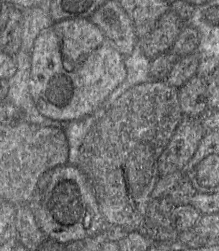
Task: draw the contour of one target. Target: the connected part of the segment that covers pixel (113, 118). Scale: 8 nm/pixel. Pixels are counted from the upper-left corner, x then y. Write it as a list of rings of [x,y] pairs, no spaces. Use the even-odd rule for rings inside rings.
[[[150,80],[148,82],[135,85],[132,88],[128,89],[125,93],[123,93],[115,101],[112,107],[106,112],[106,114],[87,133],[80,147],[77,166],[85,174],[93,187],[100,212],[104,218],[106,225],[120,226],[124,228],[128,233],[132,231],[144,233],[144,223],[148,206],[151,201],[151,193],[156,185],[156,182],[160,178],[158,171],[158,159],[168,145],[174,131],[176,130],[183,117],[183,112],[179,104],[178,89],[168,85],[165,80]]]

